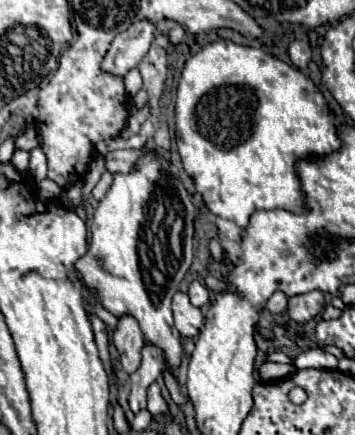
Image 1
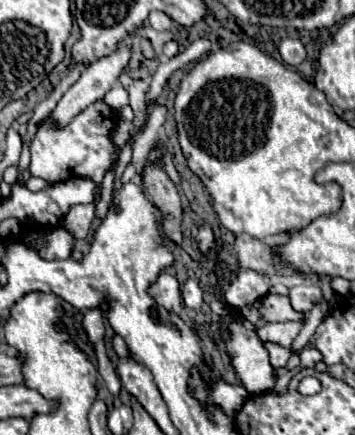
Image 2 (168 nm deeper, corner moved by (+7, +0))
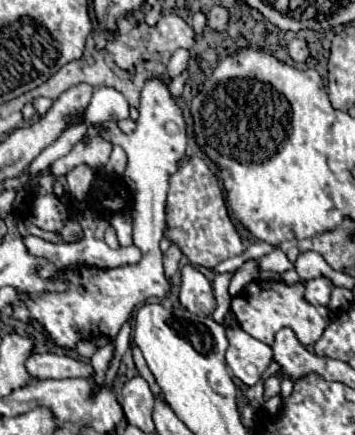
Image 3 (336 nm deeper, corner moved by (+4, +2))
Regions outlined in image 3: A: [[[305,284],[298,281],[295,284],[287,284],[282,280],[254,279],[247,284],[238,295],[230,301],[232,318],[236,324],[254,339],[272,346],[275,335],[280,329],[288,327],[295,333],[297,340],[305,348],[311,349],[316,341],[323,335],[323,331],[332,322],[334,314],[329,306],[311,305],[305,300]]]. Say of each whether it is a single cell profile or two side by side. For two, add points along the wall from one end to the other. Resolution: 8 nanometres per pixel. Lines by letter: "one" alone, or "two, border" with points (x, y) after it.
A: one

